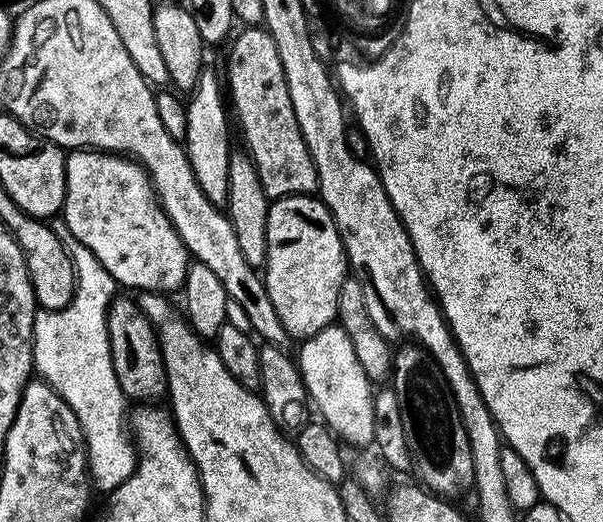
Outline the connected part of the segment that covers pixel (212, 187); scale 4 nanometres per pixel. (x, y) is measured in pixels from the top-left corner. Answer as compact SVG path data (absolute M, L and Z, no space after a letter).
M211 65L204 66L203 72L199 74L197 85L189 92L185 106L187 108L185 150L193 173L197 177L197 185L201 185L201 193L205 193L205 197L209 197L211 203L226 204L229 189L229 161L233 148L231 148L231 127L227 124L229 107L225 102L225 87L221 82L220 72L218 75Z

